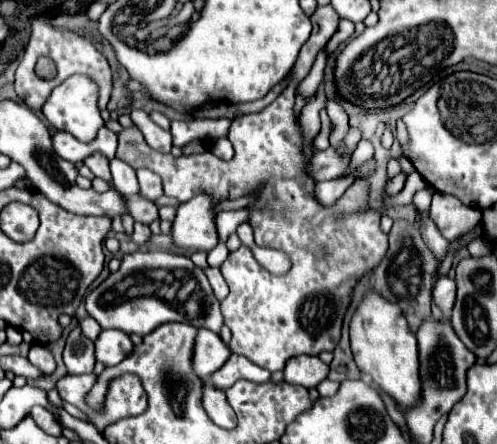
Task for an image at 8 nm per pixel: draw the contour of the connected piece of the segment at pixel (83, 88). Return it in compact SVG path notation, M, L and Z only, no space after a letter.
M73 75L69 79L65 79L59 87L55 87L41 111L55 129L69 131L71 135L75 135L81 141L91 141L97 135L97 129L105 123L99 115L99 107L97 107L97 85L85 75Z

